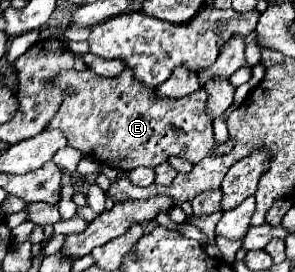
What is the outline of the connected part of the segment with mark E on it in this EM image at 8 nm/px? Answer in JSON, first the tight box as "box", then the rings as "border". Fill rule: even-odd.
{"box":[47,68,235,172],"border":[[[125,68],[119,76],[115,78],[103,78],[93,74],[91,70],[69,70],[63,72],[55,78],[55,86],[63,90],[63,104],[59,108],[59,112],[55,114],[55,118],[49,122],[47,128],[59,128],[65,136],[67,136],[67,144],[77,148],[83,156],[95,156],[97,162],[107,164],[111,168],[119,168],[123,172],[129,172],[133,168],[139,166],[159,166],[159,164],[147,164],[147,162],[167,162],[167,158],[171,156],[179,156],[179,158],[187,158],[189,162],[197,164],[201,158],[205,158],[207,154],[229,154],[229,150],[235,146],[235,140],[229,138],[223,144],[217,144],[215,134],[213,134],[213,122],[209,122],[209,112],[205,110],[205,100],[207,100],[207,92],[201,88],[185,98],[157,98],[155,88],[153,90],[145,90],[145,86],[141,86],[141,82],[133,82],[133,70]],[[67,88],[73,88],[75,94],[69,96],[65,94]]]}

